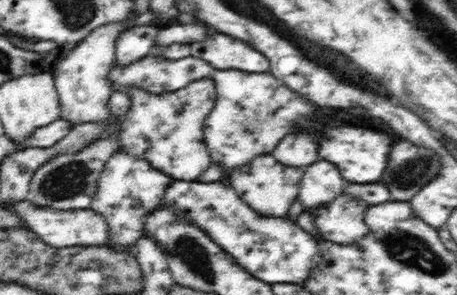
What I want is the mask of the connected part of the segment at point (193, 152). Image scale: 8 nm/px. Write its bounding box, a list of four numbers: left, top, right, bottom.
[119,79,217,181]

